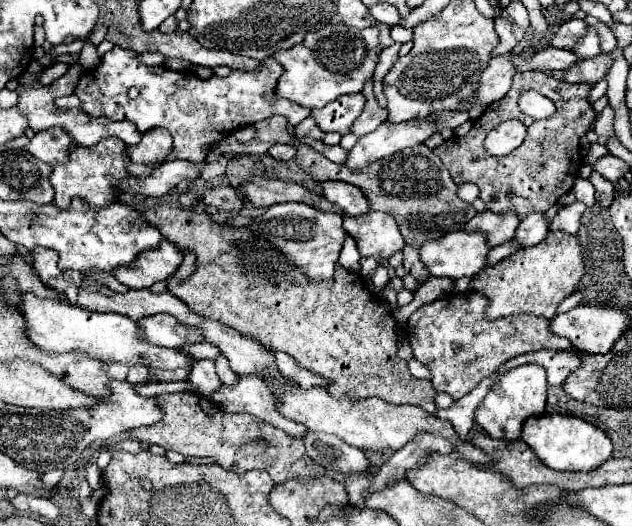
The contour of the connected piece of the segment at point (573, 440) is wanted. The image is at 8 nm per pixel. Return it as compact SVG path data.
M567 414L529 416L521 428L521 440L529 444L535 450L535 454L553 470L569 470L569 472L585 470L587 472L587 470L597 468L601 462L609 460L613 452L611 440L601 428L585 422L583 418L567 416Z

